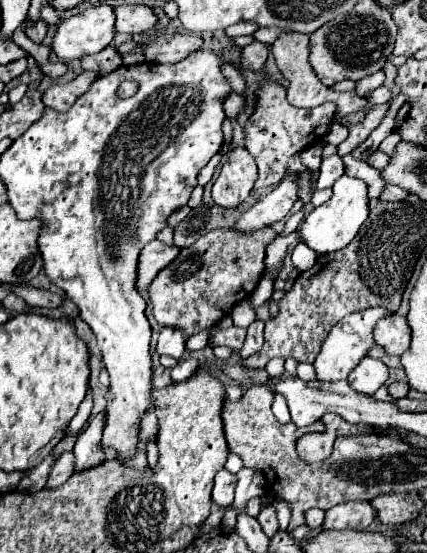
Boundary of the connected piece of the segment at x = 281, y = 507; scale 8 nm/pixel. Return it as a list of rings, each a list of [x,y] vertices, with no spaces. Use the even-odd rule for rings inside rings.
[[[271,502],[275,509],[277,509],[277,519],[279,522],[279,530],[286,530],[291,517],[291,509],[287,502]]]

